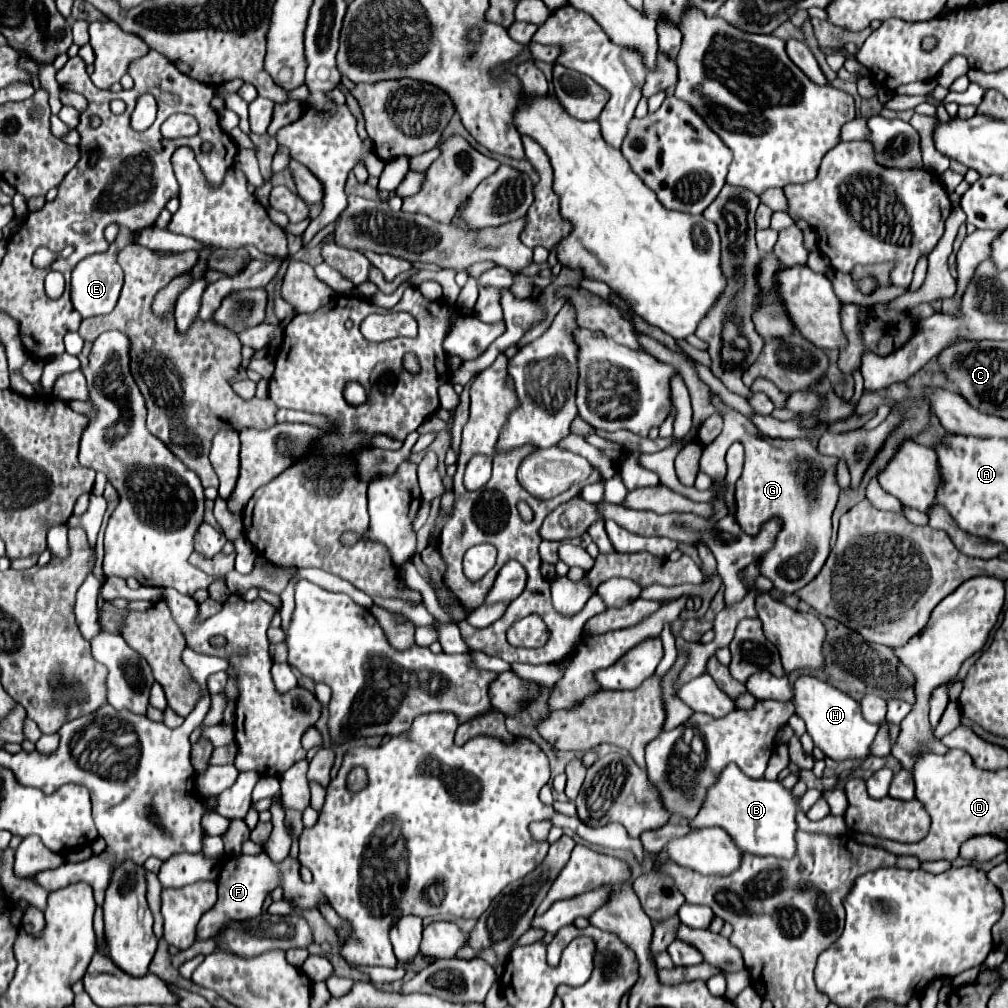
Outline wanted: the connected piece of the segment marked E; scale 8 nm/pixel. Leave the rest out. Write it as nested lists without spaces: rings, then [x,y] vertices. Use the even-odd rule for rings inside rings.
[[[118,225],[118,239],[110,245],[108,253],[100,253],[100,255],[90,255],[86,259],[82,259],[76,269],[72,271],[72,287],[70,287],[70,297],[74,303],[74,309],[82,315],[82,317],[94,317],[94,315],[106,315],[116,307],[116,301],[120,297],[120,289],[122,289],[122,269],[116,263],[116,251],[120,247],[124,247],[126,243],[130,243],[134,239],[134,233],[124,227]]]

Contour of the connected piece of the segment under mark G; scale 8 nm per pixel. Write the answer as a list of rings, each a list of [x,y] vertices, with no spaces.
[[[714,391],[710,399],[716,411],[722,413],[724,429],[710,445],[704,447],[700,471],[708,473],[712,479],[722,479],[726,467],[726,449],[734,441],[740,441],[744,445],[744,469],[740,479],[736,481],[736,519],[740,527],[750,535],[758,533],[760,525],[774,515],[784,521],[774,551],[768,551],[768,555],[760,559],[760,565],[762,575],[766,575],[778,591],[782,591],[784,595],[794,595],[820,573],[830,553],[830,517],[840,493],[834,477],[836,459],[820,455],[810,443],[784,443],[782,439],[760,435],[750,419],[746,419],[734,407],[728,407]]]

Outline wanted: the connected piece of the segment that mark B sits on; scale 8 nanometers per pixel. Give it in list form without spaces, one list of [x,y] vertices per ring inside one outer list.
[[[728,765],[718,783],[710,787],[706,803],[692,819],[692,827],[722,827],[736,839],[736,845],[744,853],[752,855],[772,855],[780,859],[792,859],[798,851],[796,847],[796,813],[800,811],[800,797],[786,789],[780,781],[750,779],[736,765]]]

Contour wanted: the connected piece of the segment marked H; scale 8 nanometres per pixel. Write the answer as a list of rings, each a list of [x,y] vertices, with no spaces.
[[[800,677],[794,683],[792,703],[796,705],[796,713],[806,721],[806,731],[814,739],[814,745],[820,747],[826,757],[834,761],[864,761],[870,757],[870,745],[876,737],[876,725],[868,723],[862,717],[860,703],[856,703],[852,697],[816,677]]]

